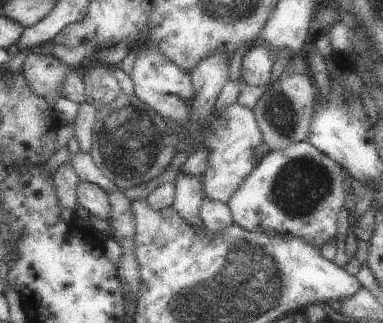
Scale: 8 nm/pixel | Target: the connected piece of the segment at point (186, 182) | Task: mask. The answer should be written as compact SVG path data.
M179 175L173 182L175 185L175 201L171 204L173 209L179 213L179 217L189 223L195 231L205 231L201 221L200 209L203 199L202 177L191 177L191 175Z

